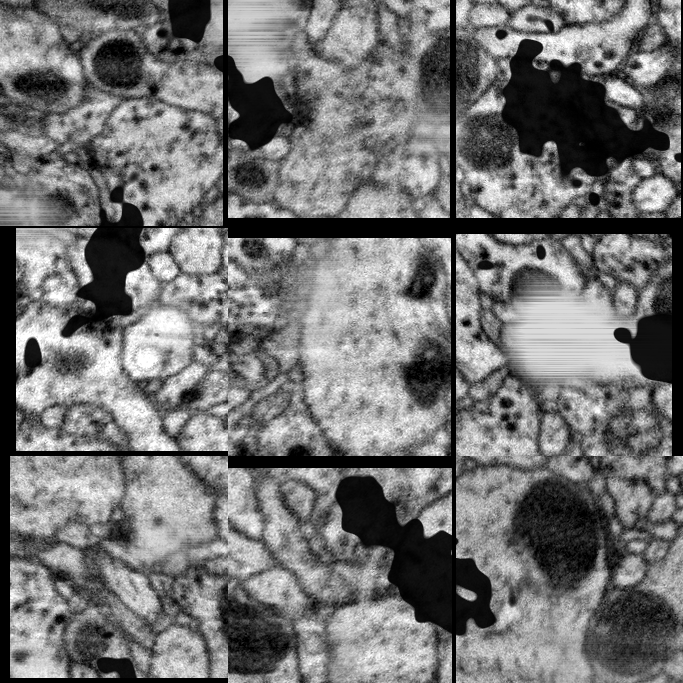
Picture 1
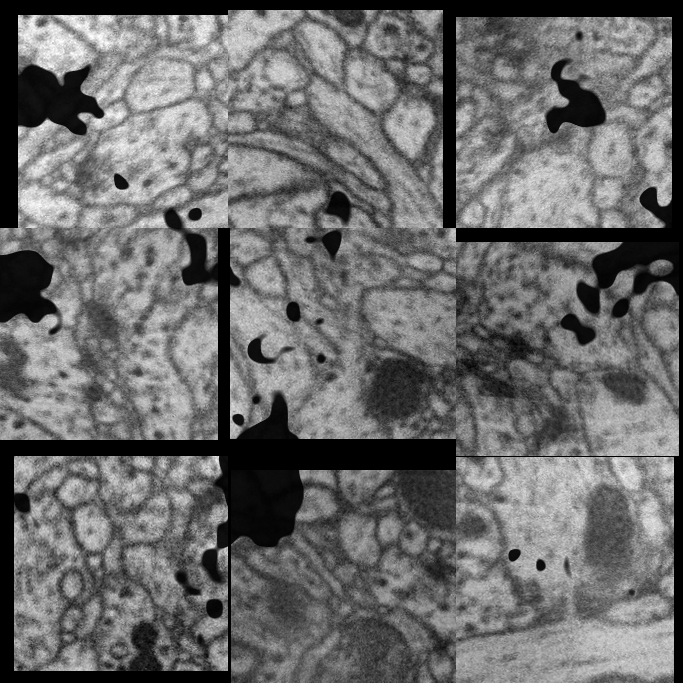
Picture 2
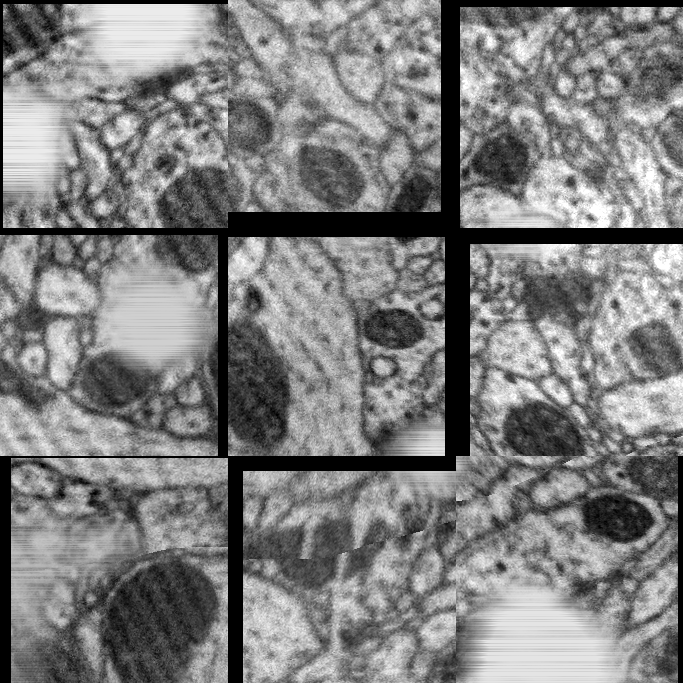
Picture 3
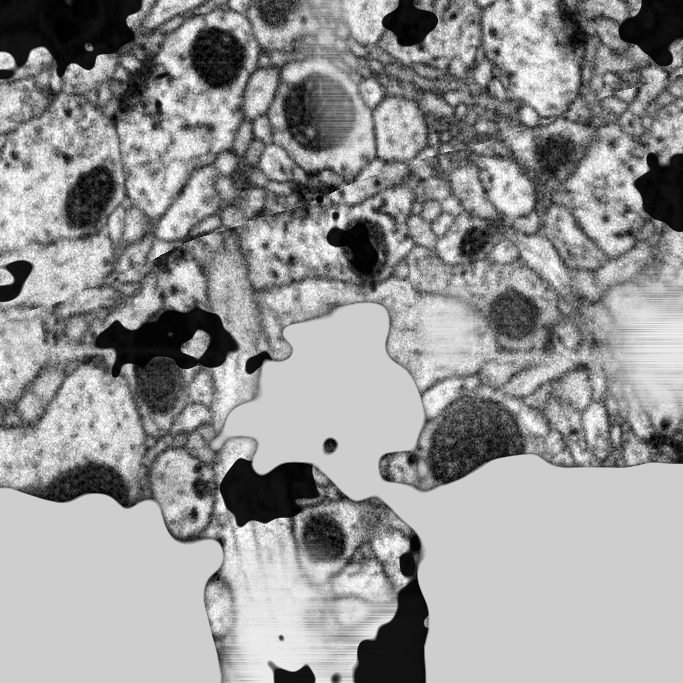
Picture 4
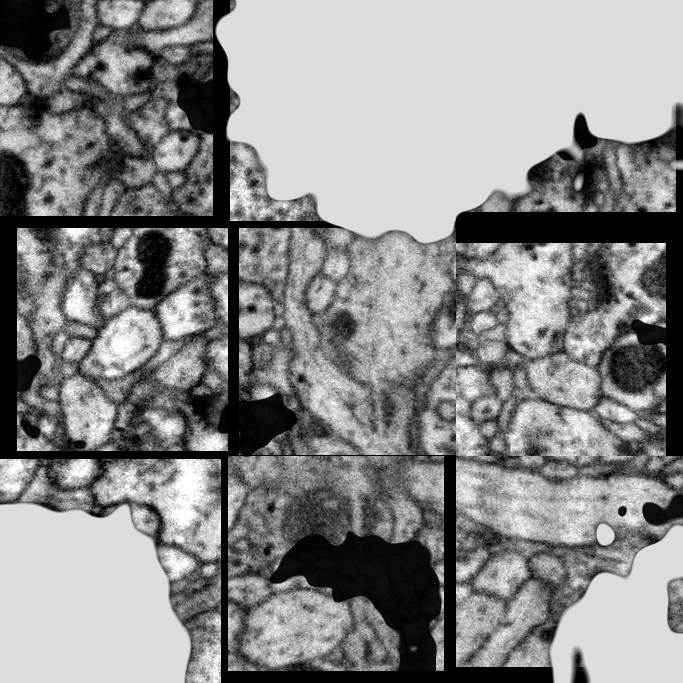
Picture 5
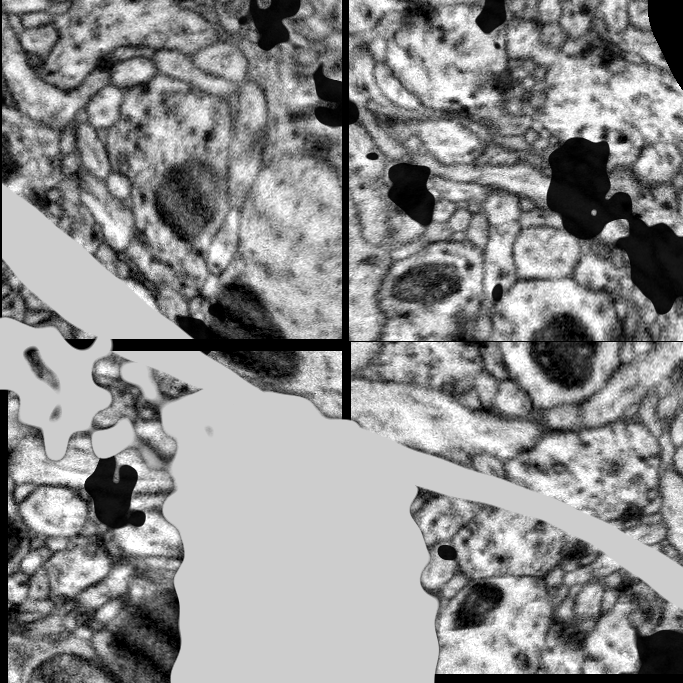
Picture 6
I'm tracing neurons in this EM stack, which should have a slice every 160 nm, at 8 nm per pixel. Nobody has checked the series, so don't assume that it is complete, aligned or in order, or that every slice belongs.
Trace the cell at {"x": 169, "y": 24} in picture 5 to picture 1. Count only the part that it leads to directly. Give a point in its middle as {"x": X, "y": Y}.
{"x": 597, "y": 50}

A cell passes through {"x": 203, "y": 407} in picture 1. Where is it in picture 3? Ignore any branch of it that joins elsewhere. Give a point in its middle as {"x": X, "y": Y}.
{"x": 483, "y": 458}

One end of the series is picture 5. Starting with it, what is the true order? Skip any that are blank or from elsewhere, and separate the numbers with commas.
5, 2, 6, 4, 3, 1

